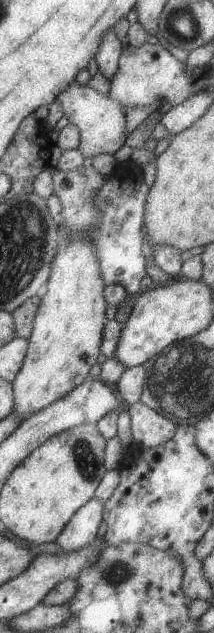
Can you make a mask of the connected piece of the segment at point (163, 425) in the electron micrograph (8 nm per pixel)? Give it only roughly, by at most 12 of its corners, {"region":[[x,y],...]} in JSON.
{"region":[[141,402],[129,414],[133,442],[153,448],[176,425]]}

